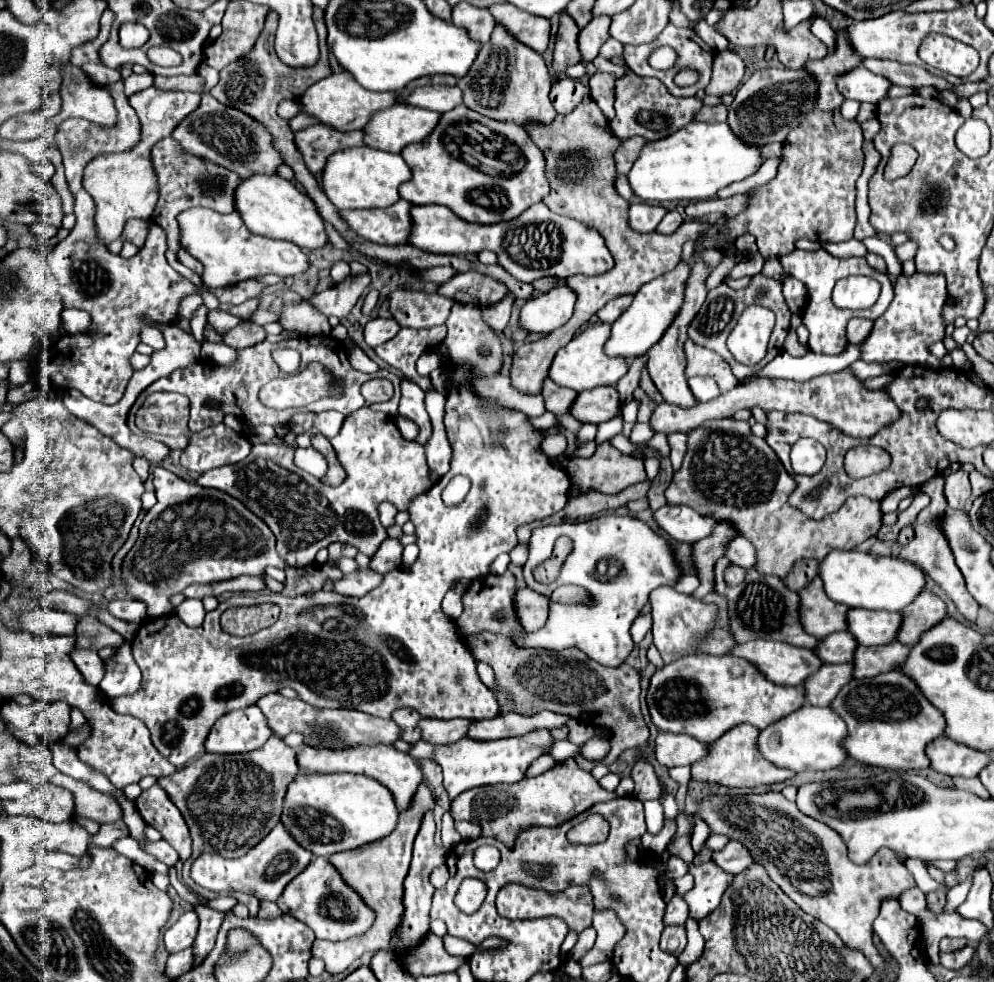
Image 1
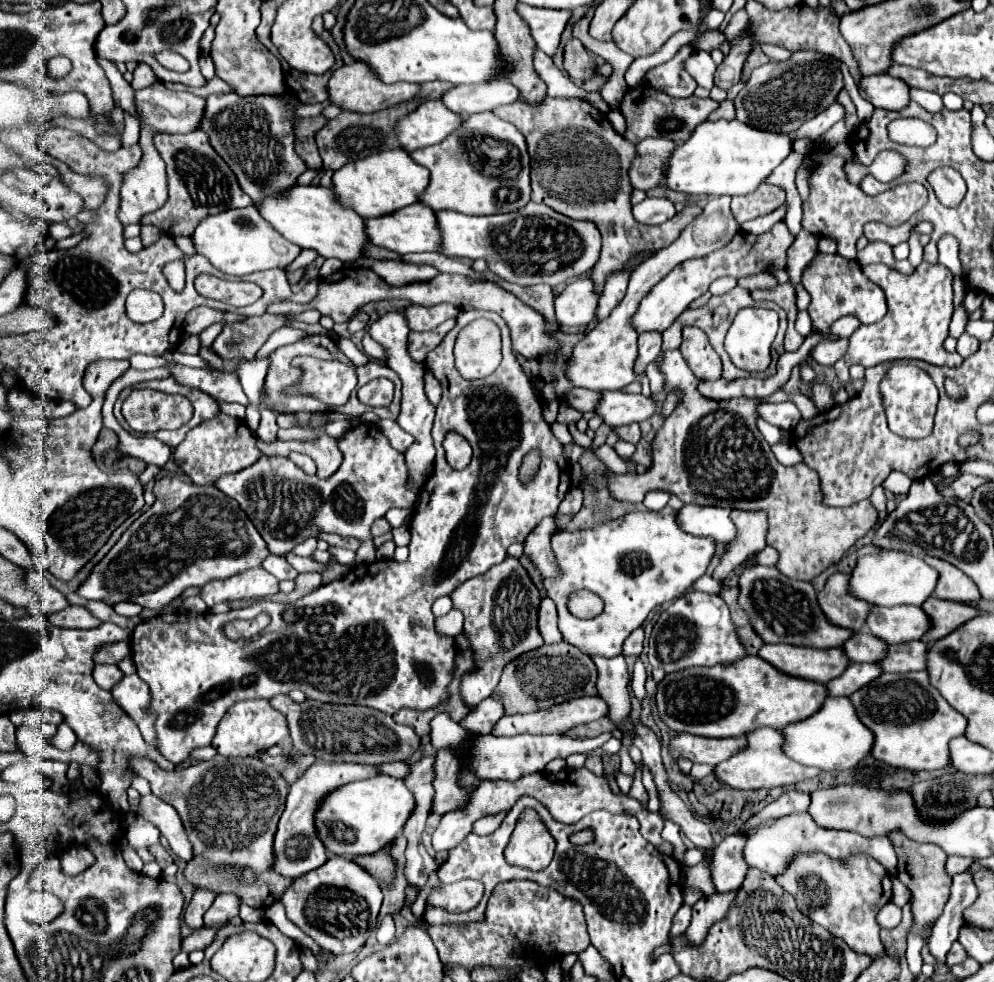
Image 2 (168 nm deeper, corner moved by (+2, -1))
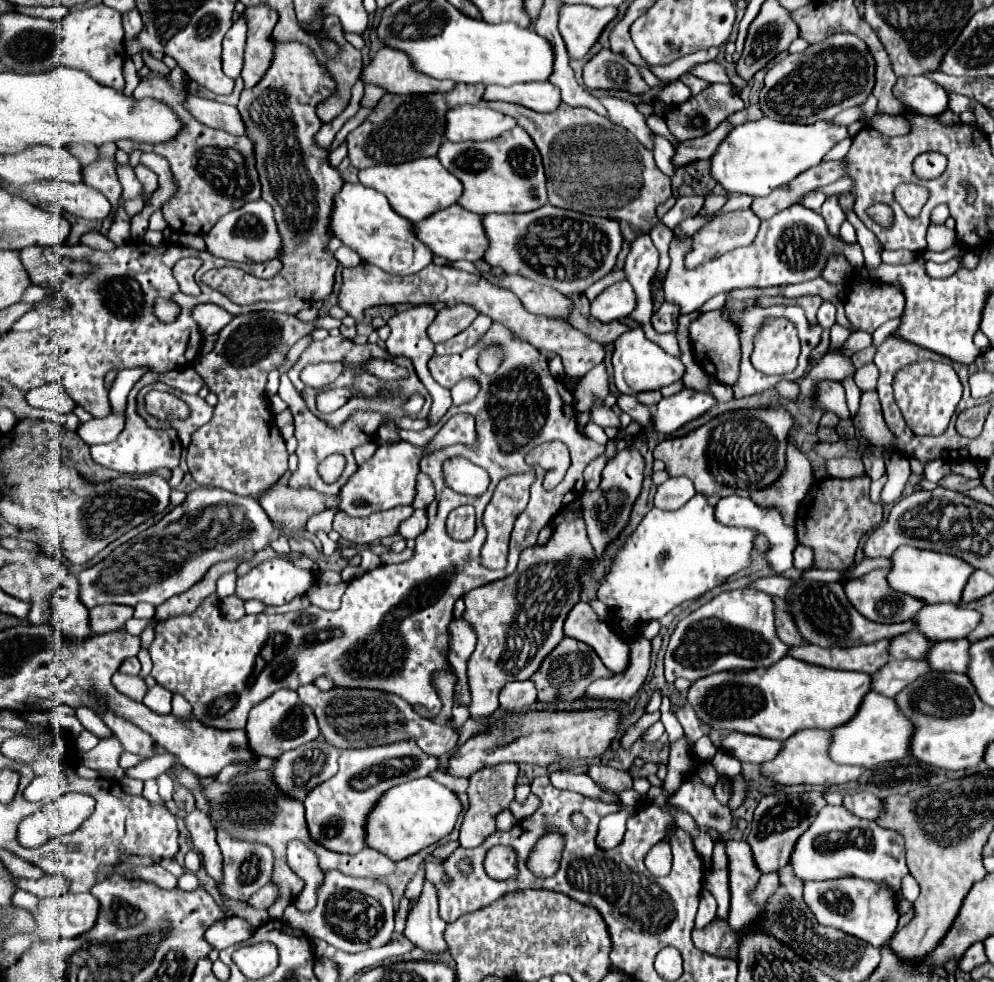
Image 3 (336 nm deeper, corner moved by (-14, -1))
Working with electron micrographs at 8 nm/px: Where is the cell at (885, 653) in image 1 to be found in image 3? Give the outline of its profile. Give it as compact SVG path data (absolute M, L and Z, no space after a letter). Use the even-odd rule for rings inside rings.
M966 638L936 642L932 648L928 648L926 660L932 664L932 670L938 672L966 672L968 648L970 642Z

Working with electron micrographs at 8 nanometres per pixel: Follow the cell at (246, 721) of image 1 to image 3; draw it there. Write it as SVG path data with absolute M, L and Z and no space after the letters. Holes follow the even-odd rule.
M278 690L268 700L262 700L260 704L256 704L256 708L252 708L246 724L246 736L252 754L256 758L262 758L262 756L280 756L286 750L312 742L320 736L320 730L314 712L298 700L296 692Z

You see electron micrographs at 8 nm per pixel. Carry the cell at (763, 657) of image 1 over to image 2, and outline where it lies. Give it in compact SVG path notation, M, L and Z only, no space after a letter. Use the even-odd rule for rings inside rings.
M764 644L758 656L776 668L782 668L782 672L788 672L790 676L820 680L824 684L844 674L844 670L850 666L850 658L842 648L816 650L790 644Z

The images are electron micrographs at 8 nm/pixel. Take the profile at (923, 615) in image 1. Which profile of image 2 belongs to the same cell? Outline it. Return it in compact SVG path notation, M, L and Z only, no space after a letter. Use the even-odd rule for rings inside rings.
M930 596L922 604L922 608L924 608L924 612L928 612L928 616L932 616L932 620L936 620L936 628L932 628L932 632L928 632L928 636L924 636L924 640L928 640L928 642L936 642L936 640L948 636L950 632L954 632L956 628L960 628L962 624L966 624L968 620L978 616L978 610L972 604L940 600L936 596Z

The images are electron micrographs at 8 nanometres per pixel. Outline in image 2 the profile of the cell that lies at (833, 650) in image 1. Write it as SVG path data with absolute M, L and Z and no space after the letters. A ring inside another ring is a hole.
M858 632L844 644L844 652L848 652L848 658L852 662L880 662L888 654L888 642L872 636L870 632Z

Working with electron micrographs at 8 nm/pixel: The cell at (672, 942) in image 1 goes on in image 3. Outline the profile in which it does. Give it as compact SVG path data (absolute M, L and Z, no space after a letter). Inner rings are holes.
M702 890L700 894L700 906L696 914L696 928L708 926L716 918L716 900L708 890Z

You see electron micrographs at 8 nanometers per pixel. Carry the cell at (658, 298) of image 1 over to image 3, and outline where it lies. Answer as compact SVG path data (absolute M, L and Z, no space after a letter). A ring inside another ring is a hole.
M794 204L786 208L784 212L778 212L776 216L762 222L756 240L746 248L736 248L720 256L718 260L700 264L694 270L684 268L684 254L690 250L690 240L672 240L670 244L670 258L672 264L668 268L668 276L664 280L664 300L670 304L676 304L680 308L680 314L690 314L702 308L704 302L708 302L712 296L720 292L730 292L736 288L766 288L766 286L780 286L780 284L796 284L814 280L820 276L824 262L830 254L844 254L852 266L862 266L864 256L858 244L848 246L840 238L832 238L826 230L824 218L804 208L802 204ZM784 212L792 212L784 214ZM788 248L790 248L790 262L788 262Z

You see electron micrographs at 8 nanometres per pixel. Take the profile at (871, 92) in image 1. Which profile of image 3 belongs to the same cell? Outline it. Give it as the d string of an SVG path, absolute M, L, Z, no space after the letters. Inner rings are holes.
M910 76L908 86L904 86L904 80L898 82L894 94L900 102L906 104L906 108L928 116L942 114L948 104L946 90L926 76Z

